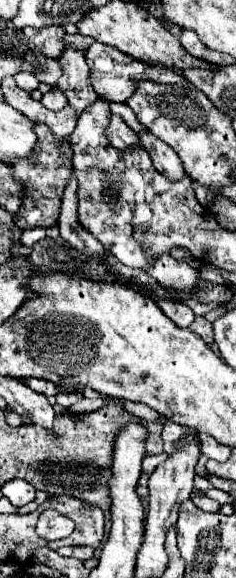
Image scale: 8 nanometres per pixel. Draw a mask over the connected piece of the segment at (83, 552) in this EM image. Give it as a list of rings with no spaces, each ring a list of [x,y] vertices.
[[[61,547],[57,553],[59,553],[59,555],[75,557],[75,559],[79,559],[79,561],[85,561],[85,559],[91,559],[91,557],[93,557],[93,549],[91,549],[91,547]]]

